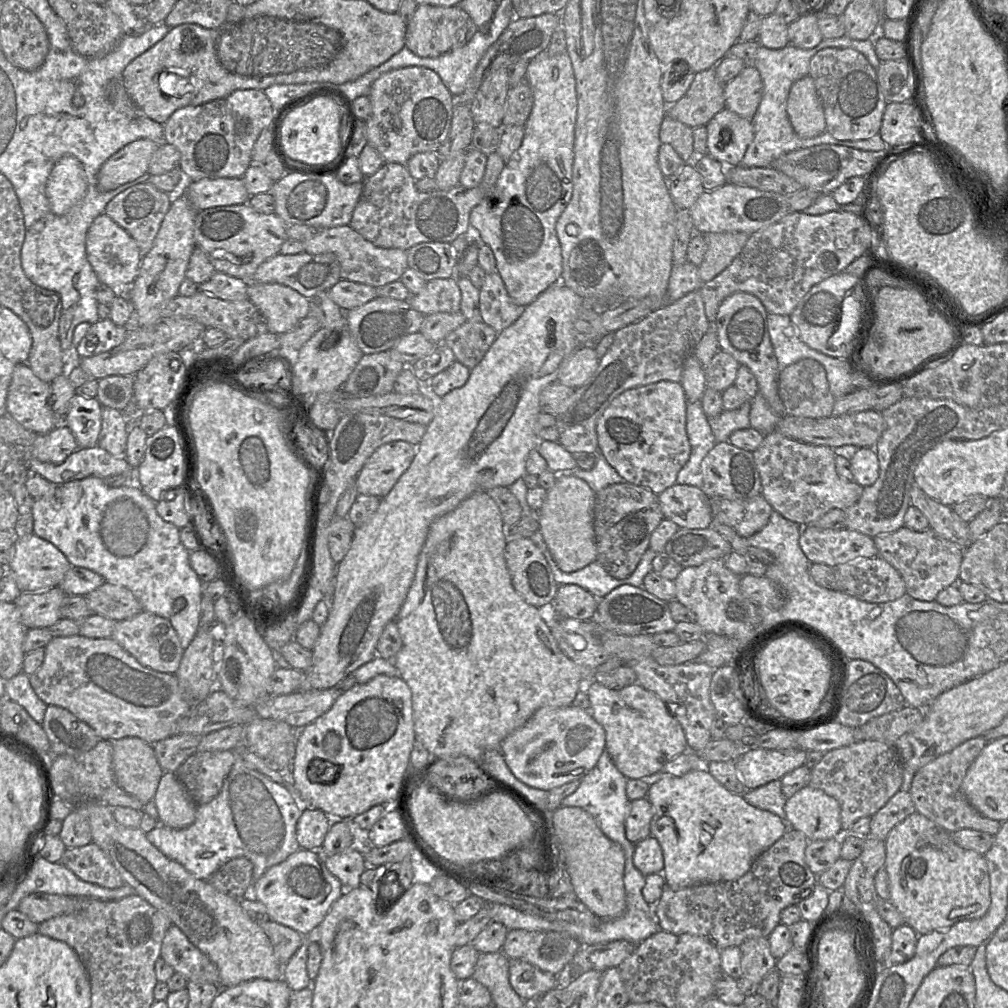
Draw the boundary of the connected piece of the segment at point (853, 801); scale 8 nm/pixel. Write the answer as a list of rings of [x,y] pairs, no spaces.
[[[863,740],[824,753],[811,769],[808,785],[823,790],[839,802],[841,827],[849,832],[859,818],[872,817],[900,790],[903,772],[894,744]]]

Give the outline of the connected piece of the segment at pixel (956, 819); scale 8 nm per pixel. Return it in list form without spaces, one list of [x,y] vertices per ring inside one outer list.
[[[983,735],[971,738],[952,751],[937,757],[921,767],[915,773],[911,789],[909,790],[916,811],[942,826],[948,832],[960,829],[974,829],[995,836],[1003,822],[990,819],[978,812],[969,803],[962,790],[962,782],[968,768],[987,743],[988,741]]]

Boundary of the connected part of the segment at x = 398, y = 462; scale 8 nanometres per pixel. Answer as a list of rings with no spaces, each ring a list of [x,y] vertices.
[[[392,441],[378,447],[356,476],[358,495],[379,498],[388,495],[415,455],[415,445],[406,441]]]

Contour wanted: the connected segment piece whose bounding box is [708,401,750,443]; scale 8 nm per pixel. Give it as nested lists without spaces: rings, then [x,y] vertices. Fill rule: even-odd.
[[[750,402],[735,410],[723,410],[719,415],[708,418],[716,443],[728,442],[730,435],[741,429],[750,428]]]

